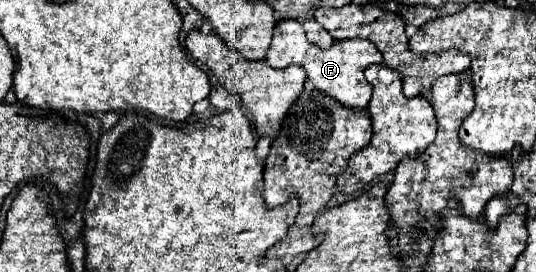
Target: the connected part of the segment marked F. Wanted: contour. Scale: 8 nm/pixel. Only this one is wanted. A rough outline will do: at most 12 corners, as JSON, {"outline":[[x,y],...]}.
{"outline":[[278,20],[266,64],[298,64],[314,90],[368,106],[364,70],[382,64],[362,38],[320,50],[296,20]]}

